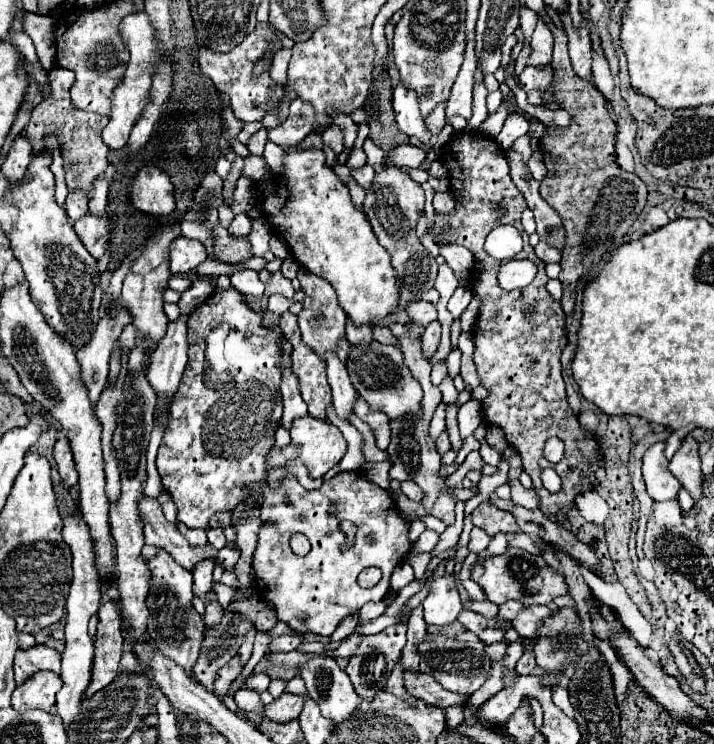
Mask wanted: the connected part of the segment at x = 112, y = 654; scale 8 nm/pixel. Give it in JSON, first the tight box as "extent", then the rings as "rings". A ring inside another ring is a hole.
{"extent":[85,600,123,698],"rings":[[[109,600],[101,604],[99,626],[95,634],[95,658],[89,690],[85,690],[85,698],[91,698],[97,690],[105,688],[119,674],[119,660],[123,650],[123,634],[121,634],[121,618],[115,610],[115,604]]]}

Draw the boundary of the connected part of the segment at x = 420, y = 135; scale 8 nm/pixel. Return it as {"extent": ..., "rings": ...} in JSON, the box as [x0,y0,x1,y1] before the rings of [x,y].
{"extent":[393,82,432,143],"rings":[[[399,82],[395,86],[393,110],[395,110],[395,120],[397,120],[399,128],[401,128],[401,132],[405,132],[409,137],[417,136],[418,139],[425,143],[430,140],[432,133],[423,124],[417,94],[413,94],[413,90],[405,88],[403,82]]]}

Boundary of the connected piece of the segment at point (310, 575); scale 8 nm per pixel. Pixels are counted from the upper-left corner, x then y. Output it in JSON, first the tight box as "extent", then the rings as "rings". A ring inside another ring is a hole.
{"extent":[253,470,411,636],"rings":[[[353,470],[353,472],[339,472],[337,476],[333,476],[331,480],[323,482],[321,488],[317,490],[305,490],[295,474],[285,474],[281,484],[277,488],[269,488],[269,484],[265,484],[265,496],[263,496],[263,506],[261,506],[261,520],[263,526],[259,530],[259,546],[255,552],[255,560],[253,560],[253,568],[257,572],[257,580],[255,580],[255,592],[275,608],[277,618],[281,622],[285,622],[293,632],[299,634],[317,634],[317,636],[331,636],[337,628],[337,624],[351,612],[357,612],[361,606],[365,606],[367,602],[381,602],[387,592],[389,592],[389,576],[393,574],[395,566],[401,564],[407,554],[411,552],[411,542],[409,542],[409,522],[403,522],[395,500],[389,496],[389,492],[385,492],[383,488],[379,488],[377,484],[373,484],[371,480],[367,480],[363,476],[361,470]],[[283,498],[289,498],[291,502],[285,504]],[[343,520],[351,520],[357,526],[357,534],[355,534],[355,544],[341,552],[339,546],[345,544],[345,532],[341,530],[341,522]],[[293,534],[305,534],[311,542],[311,552],[301,558],[295,556],[289,540]],[[367,536],[375,536],[375,542],[369,544]],[[375,566],[383,572],[383,578],[379,580],[377,586],[363,590],[357,584],[357,576],[361,570]],[[299,614],[307,614],[307,622],[297,620]]]}

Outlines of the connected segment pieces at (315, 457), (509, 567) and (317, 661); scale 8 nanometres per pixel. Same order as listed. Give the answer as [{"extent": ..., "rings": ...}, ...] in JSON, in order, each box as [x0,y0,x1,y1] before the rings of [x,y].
[{"extent":[291,414,347,478],"rings":[[[309,414],[291,426],[291,442],[301,446],[301,460],[311,478],[323,478],[347,452],[347,442],[337,426],[321,422]]]},{"extent":[477,548,567,606],"rings":[[[507,548],[505,554],[485,558],[483,562],[483,576],[477,580],[481,590],[485,592],[487,600],[501,606],[507,600],[517,600],[523,606],[531,604],[549,604],[553,598],[567,594],[567,584],[563,574],[553,572],[543,558],[533,556],[519,548]]]},{"extent":[263,648,359,724],"rings":[[[267,648],[265,652],[269,664],[263,670],[265,674],[269,674],[269,678],[285,678],[285,682],[289,682],[293,676],[301,676],[305,680],[305,686],[309,690],[309,694],[313,696],[313,700],[319,704],[321,714],[325,718],[329,718],[333,724],[341,724],[345,720],[351,718],[351,714],[357,710],[359,704],[359,696],[353,690],[353,684],[349,680],[349,676],[337,666],[335,658],[325,656],[325,654],[301,654],[299,650],[291,650],[291,652],[273,652]]]}]

